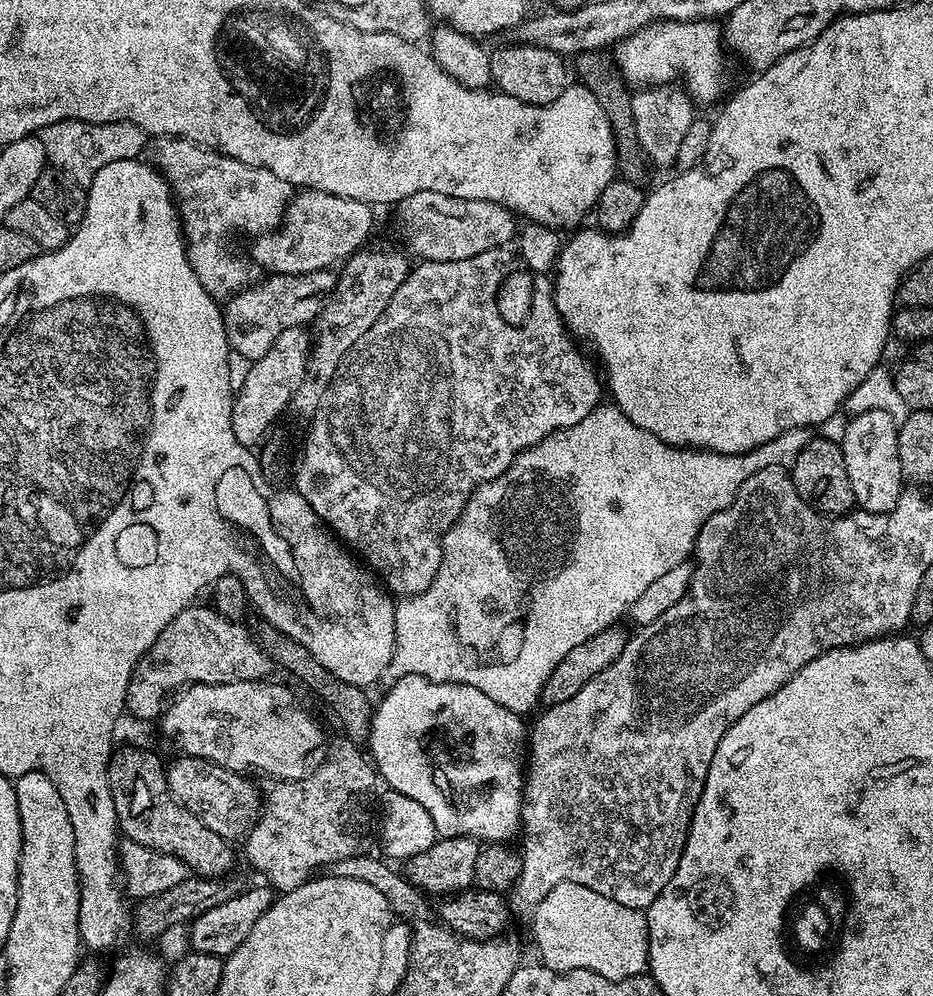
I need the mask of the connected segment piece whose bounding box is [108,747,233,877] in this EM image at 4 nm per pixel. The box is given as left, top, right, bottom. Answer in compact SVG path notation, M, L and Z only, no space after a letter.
M117 747L108 763L108 777L118 828L127 839L178 858L197 876L227 876L233 871L233 845L176 803L168 788L165 761L160 761L158 753L148 748Z

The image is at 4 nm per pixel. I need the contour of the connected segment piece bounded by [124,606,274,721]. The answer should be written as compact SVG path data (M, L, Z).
M212 606L183 608L174 618L174 622L170 622L166 626L166 630L162 630L162 634L158 634L154 646L150 646L150 650L137 664L134 678L126 690L124 706L127 715L129 717L132 715L136 720L153 719L152 721L155 721L163 713L169 697L185 686L229 684L230 682L263 680L271 677L270 674L274 671L272 659L267 656L262 646L256 641L255 635L249 629L247 632L242 625L244 624L240 620L228 620L222 614L216 612Z

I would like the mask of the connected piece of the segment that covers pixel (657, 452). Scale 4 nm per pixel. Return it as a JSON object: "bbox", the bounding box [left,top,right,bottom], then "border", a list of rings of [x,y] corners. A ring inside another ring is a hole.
{"bbox":[390,406,810,714],"border":[[[598,406],[589,414],[588,419],[569,428],[560,428],[556,432],[551,432],[549,436],[542,438],[542,442],[517,454],[512,465],[501,476],[476,485],[462,514],[444,536],[442,541],[444,557],[434,582],[430,582],[427,590],[416,596],[405,596],[395,601],[396,649],[392,655],[390,669],[393,677],[416,674],[429,676],[431,680],[447,684],[474,686],[482,690],[482,694],[490,694],[490,698],[506,706],[506,710],[527,714],[532,707],[540,704],[540,692],[546,686],[546,680],[550,678],[550,674],[554,674],[554,666],[558,666],[558,662],[562,662],[562,658],[566,658],[566,654],[570,654],[574,646],[582,646],[586,638],[590,638],[601,628],[615,625],[619,621],[616,619],[623,612],[625,615],[631,609],[639,595],[646,591],[646,586],[650,586],[650,582],[666,574],[666,570],[685,563],[693,555],[696,536],[706,522],[706,518],[730,506],[742,482],[746,482],[750,474],[758,474],[758,470],[766,470],[766,466],[791,466],[798,458],[798,454],[802,454],[802,450],[808,445],[810,439],[809,429],[791,428],[778,434],[778,438],[749,452],[722,454],[668,444],[664,440],[659,440],[654,434],[650,434],[642,426],[634,426],[634,422],[630,422],[630,418],[620,408],[613,407],[611,411],[603,412],[603,407]]]}

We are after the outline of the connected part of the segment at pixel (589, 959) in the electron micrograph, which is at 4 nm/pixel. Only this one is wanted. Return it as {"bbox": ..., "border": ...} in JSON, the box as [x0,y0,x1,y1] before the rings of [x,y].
{"bbox":[531,880,648,980],"border":[[[562,880],[539,900],[531,916],[539,959],[550,970],[589,968],[607,980],[625,980],[648,972],[648,917],[639,908],[622,906],[622,902],[614,902],[578,882]]]}

